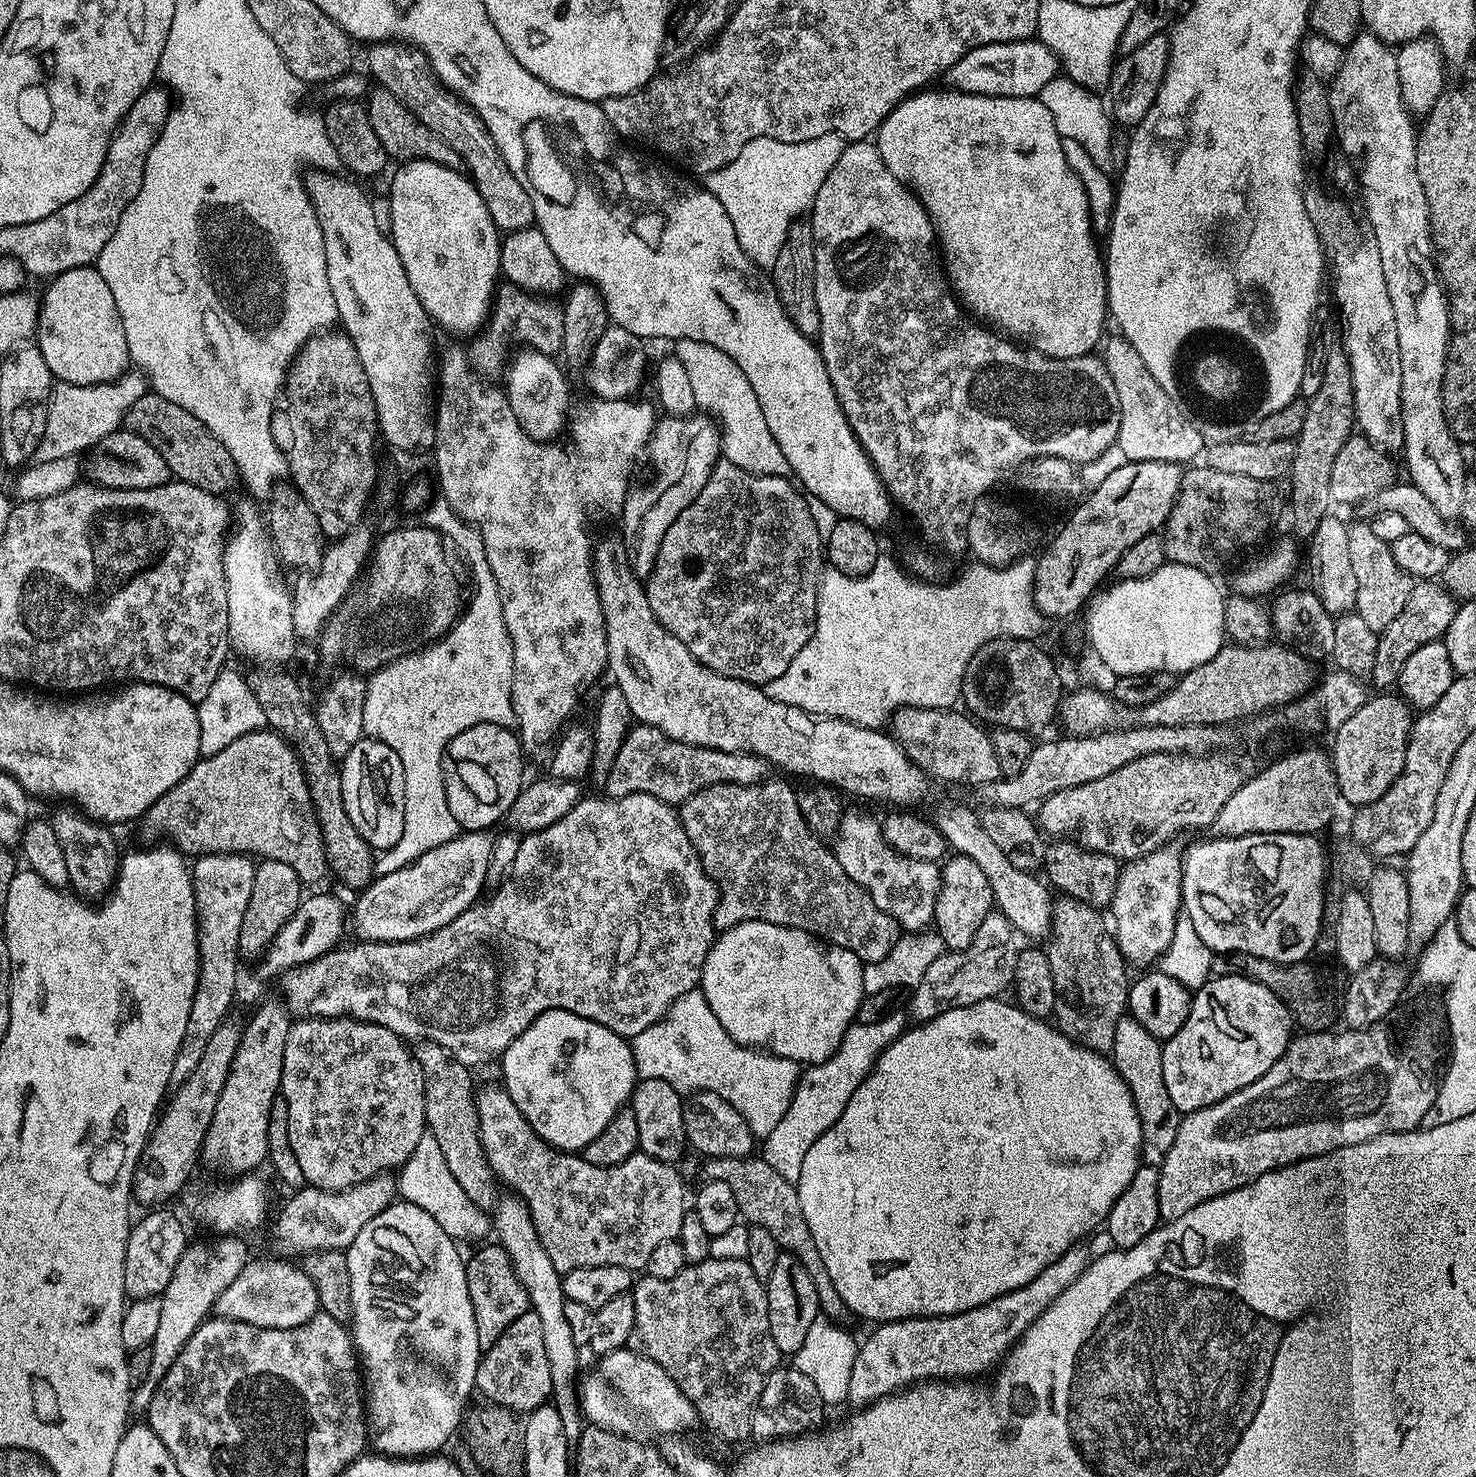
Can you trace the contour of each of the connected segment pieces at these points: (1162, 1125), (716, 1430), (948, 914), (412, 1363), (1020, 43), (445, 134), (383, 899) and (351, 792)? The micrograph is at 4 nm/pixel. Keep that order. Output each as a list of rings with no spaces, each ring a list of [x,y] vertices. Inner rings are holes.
[[[1125,1014],[1118,1021],[1114,1029],[1114,1040],[1110,1049],[1110,1059],[1116,1066],[1116,1071],[1120,1077],[1126,1082],[1126,1086],[1132,1095],[1132,1101],[1136,1107],[1136,1113],[1140,1119],[1140,1135],[1142,1144],[1145,1149],[1153,1148],[1157,1154],[1167,1152],[1168,1147],[1174,1142],[1174,1138],[1178,1132],[1178,1126],[1182,1119],[1182,1113],[1175,1108],[1170,1102],[1170,1093],[1166,1091],[1166,1078],[1162,1078],[1162,1054],[1164,1049],[1161,1041],[1154,1038],[1154,1034],[1150,1034],[1150,1030],[1146,1030],[1146,1026],[1142,1026],[1142,1022],[1138,1022],[1130,1014]]]
[[[711,1258],[688,1264],[674,1278],[645,1275],[643,1279],[637,1279],[630,1292],[634,1298],[634,1340],[640,1343],[639,1351],[674,1378],[680,1392],[690,1398],[699,1421],[714,1435],[724,1440],[747,1441],[768,1375],[782,1364],[778,1346],[774,1346],[774,1334],[770,1334],[765,1281],[756,1277],[747,1260]]]
[[[959,854],[953,855],[952,858],[953,860],[945,859],[940,869],[934,928],[944,940],[945,949],[959,950],[971,947],[982,922],[988,913],[993,911],[994,901],[990,882],[977,862]]]
[[[393,1202],[376,1217],[371,1218],[346,1249],[350,1270],[352,1320],[354,1325],[356,1324],[354,1343],[362,1361],[363,1371],[367,1379],[368,1376],[372,1379],[366,1384],[366,1419],[370,1429],[370,1444],[377,1453],[389,1458],[427,1458],[439,1453],[440,1447],[455,1434],[456,1427],[459,1424],[461,1427],[468,1395],[476,1388],[476,1371],[480,1365],[482,1349],[478,1346],[478,1326],[474,1322],[474,1306],[470,1300],[470,1290],[466,1280],[466,1260],[463,1255],[460,1257],[460,1252],[456,1248],[459,1248],[457,1241],[448,1236],[446,1230],[442,1230],[442,1226],[438,1226],[438,1222],[434,1222],[434,1218],[426,1214],[426,1210],[407,1202]]]
[[[1039,39],[1018,40],[1010,44],[992,44],[974,49],[966,54],[958,63],[947,70],[946,79],[957,92],[969,92],[975,96],[1013,96],[1026,98],[1027,96],[1039,97],[1043,88],[1051,80],[1057,79],[1058,61],[1056,55],[1048,49]]]
[[[372,42],[367,48],[367,71],[371,79],[379,87],[394,94],[394,98],[404,103],[423,124],[430,126],[430,130],[438,134],[438,138],[442,138],[442,142],[449,144],[464,159],[464,168],[478,194],[482,194],[482,202],[486,202],[486,210],[490,210],[490,218],[501,233],[533,227],[536,223],[534,202],[530,202],[526,186],[518,182],[518,178],[514,178],[514,170],[506,166],[494,138],[490,138],[488,128],[479,116],[459,96],[455,96],[441,84],[424,53],[413,50],[403,42]]]
[[[463,831],[450,842],[428,850],[414,863],[394,874],[376,876],[367,888],[359,893],[360,901],[356,904],[356,932],[364,942],[399,942],[429,936],[439,928],[445,928],[454,922],[468,908],[481,899],[480,887],[485,887],[487,864],[491,860],[493,837],[487,831]]]
[[[361,738],[339,765],[340,793],[358,834],[374,850],[393,848],[406,822],[406,778],[398,754],[381,740]]]

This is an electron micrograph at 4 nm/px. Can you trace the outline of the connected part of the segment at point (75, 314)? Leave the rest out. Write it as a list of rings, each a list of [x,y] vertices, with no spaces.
[[[94,266],[66,270],[60,275],[51,277],[48,289],[40,300],[40,323],[38,325],[38,347],[42,358],[46,358],[46,366],[57,381],[78,386],[91,384],[111,384],[113,380],[129,371],[128,347],[126,346],[126,330],[122,326],[122,318],[118,314],[118,306],[110,294],[110,286],[102,279],[102,274]]]

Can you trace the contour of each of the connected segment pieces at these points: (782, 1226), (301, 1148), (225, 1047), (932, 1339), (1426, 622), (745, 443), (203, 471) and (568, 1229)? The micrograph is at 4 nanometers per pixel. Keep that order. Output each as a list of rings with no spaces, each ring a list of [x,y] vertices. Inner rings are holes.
[[[762,1158],[730,1160],[721,1163],[719,1167],[719,1175],[728,1181],[730,1190],[734,1190],[734,1198],[738,1198],[741,1217],[749,1225],[770,1230],[780,1249],[795,1256],[798,1263],[806,1266],[810,1278],[814,1278],[814,1290],[818,1290],[821,1313],[833,1321],[843,1321],[843,1316],[849,1315],[848,1307],[842,1300],[842,1294],[838,1294],[838,1290],[834,1288],[834,1282],[830,1282],[830,1274],[820,1257],[820,1248],[814,1242],[810,1226],[806,1226],[795,1183],[782,1178],[782,1174],[778,1174],[778,1170],[774,1170],[774,1166],[770,1166]]]
[[[300,1018],[289,1027],[286,1034],[286,1054],[282,1062],[282,1078],[279,1095],[286,1098],[290,1114],[290,1146],[294,1149],[294,1158],[302,1166],[305,1181],[315,1188],[326,1192],[342,1192],[356,1187],[368,1179],[374,1179],[399,1170],[411,1159],[418,1142],[426,1134],[426,1098],[424,1097],[424,1071],[417,1062],[413,1049],[403,1044],[401,1033],[392,1032],[381,1024],[372,1024],[369,1020],[351,1018]]]
[[[226,1022],[218,1026],[218,1030],[214,1030],[214,1038],[210,1038],[206,1046],[206,1054],[202,1054],[198,1070],[194,1070],[192,1077],[175,1089],[176,1097],[167,1101],[162,1115],[153,1127],[152,1135],[148,1137],[148,1143],[144,1145],[144,1153],[136,1163],[132,1194],[137,1205],[167,1205],[164,1203],[171,1196],[178,1195],[183,1190],[184,1183],[191,1178],[192,1167],[198,1164],[198,1157],[202,1152],[204,1135],[208,1132],[212,1115],[226,1086],[226,1078],[238,1054],[241,1037],[241,1025]]]
[[[1084,1246],[1070,1249],[1060,1260],[1054,1261],[1025,1288],[1007,1292],[1004,1296],[994,1298],[988,1304],[978,1306],[974,1310],[966,1310],[957,1316],[919,1316],[914,1320],[894,1320],[884,1322],[868,1341],[861,1343],[856,1349],[854,1370],[850,1370],[850,1386],[848,1387],[847,1403],[869,1406],[876,1401],[891,1396],[909,1386],[921,1382],[932,1382],[937,1378],[976,1378],[987,1368],[992,1368],[1004,1355],[1013,1351],[1014,1345],[1023,1336],[1050,1305],[1069,1288],[1090,1265],[1090,1255]]]
[[[1438,582],[1413,583],[1410,598],[1406,598],[1406,604],[1402,606],[1398,618],[1394,618],[1394,622],[1390,622],[1390,626],[1379,633],[1374,673],[1376,678],[1386,676],[1392,682],[1399,681],[1402,666],[1406,666],[1406,658],[1410,658],[1410,654],[1414,654],[1418,646],[1426,646],[1432,640],[1441,639],[1450,626],[1458,607],[1457,601],[1443,583],[1434,583]]]
[[[677,340],[674,348],[675,357],[682,362],[683,369],[690,377],[697,405],[701,409],[706,408],[713,416],[709,417],[719,427],[723,459],[754,474],[791,477],[790,462],[786,462],[782,446],[778,446],[774,434],[770,432],[766,414],[762,414],[762,402],[758,402],[758,394],[754,386],[750,386],[746,374],[742,374],[738,362],[734,362],[730,354],[697,340]]]
[[[149,390],[142,398],[138,398],[138,402],[134,402],[134,406],[130,406],[130,410],[124,415],[123,427],[127,431],[137,432],[142,438],[146,438],[146,442],[150,442],[150,446],[154,446],[158,450],[158,454],[162,454],[162,458],[166,458],[168,468],[177,481],[193,484],[217,494],[225,494],[224,492],[230,491],[235,486],[236,480],[238,484],[234,458],[226,450],[226,446],[222,446],[219,438],[213,436],[212,431],[202,421],[194,418],[194,414],[190,414],[190,410],[182,410],[182,406],[157,396],[155,391]]]
[[[503,1086],[477,1087],[476,1109],[480,1123],[480,1141],[486,1158],[492,1164],[493,1173],[503,1183],[505,1180],[512,1187],[509,1189],[528,1207],[534,1230],[538,1230],[538,1238],[546,1254],[550,1254],[550,1262],[554,1262],[561,1274],[586,1266],[622,1266],[644,1270],[647,1269],[650,1254],[654,1254],[654,1250],[662,1242],[670,1242],[679,1237],[682,1218],[686,1211],[686,1180],[676,1164],[667,1164],[658,1158],[650,1158],[638,1150],[633,1156],[626,1158],[626,1162],[603,1168],[586,1162],[583,1155],[561,1152],[532,1129],[530,1122],[526,1122],[522,1110],[518,1110],[518,1106]]]

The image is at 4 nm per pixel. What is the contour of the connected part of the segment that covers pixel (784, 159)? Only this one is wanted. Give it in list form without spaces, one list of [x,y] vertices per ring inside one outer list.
[[[758,138],[750,142],[722,170],[707,173],[706,187],[718,202],[722,202],[722,210],[730,214],[740,244],[750,246],[754,240],[754,258],[752,259],[761,269],[771,269],[772,263],[784,249],[789,232],[794,226],[786,224],[770,224],[770,204],[774,200],[798,198],[800,190],[800,148],[788,148],[790,142],[778,142],[770,138]]]

